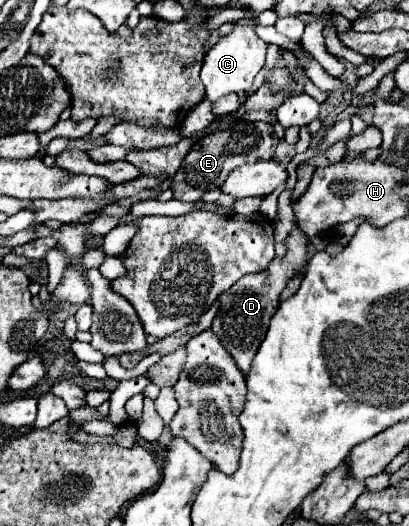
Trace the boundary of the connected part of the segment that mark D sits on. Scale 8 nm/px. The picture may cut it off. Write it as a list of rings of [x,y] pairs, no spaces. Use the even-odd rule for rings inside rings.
[[[295,227],[285,241],[287,251],[289,251],[289,255],[285,259],[273,259],[269,269],[263,273],[241,277],[227,293],[223,293],[219,297],[221,311],[217,311],[217,317],[213,319],[211,329],[219,337],[221,345],[233,355],[239,371],[245,377],[249,375],[251,361],[253,361],[261,341],[265,339],[269,321],[279,307],[279,293],[285,289],[287,281],[293,277],[293,271],[297,271],[297,267],[303,267],[303,263],[307,261],[307,241],[309,239],[301,231],[297,231],[297,227]]]

